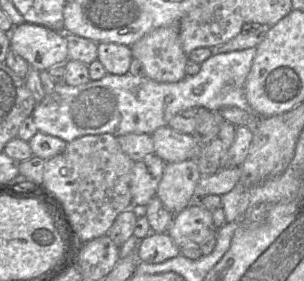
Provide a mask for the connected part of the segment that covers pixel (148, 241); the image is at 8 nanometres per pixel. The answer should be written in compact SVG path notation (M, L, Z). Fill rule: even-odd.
M151 233L137 244L138 262L162 263L181 254L168 233Z

